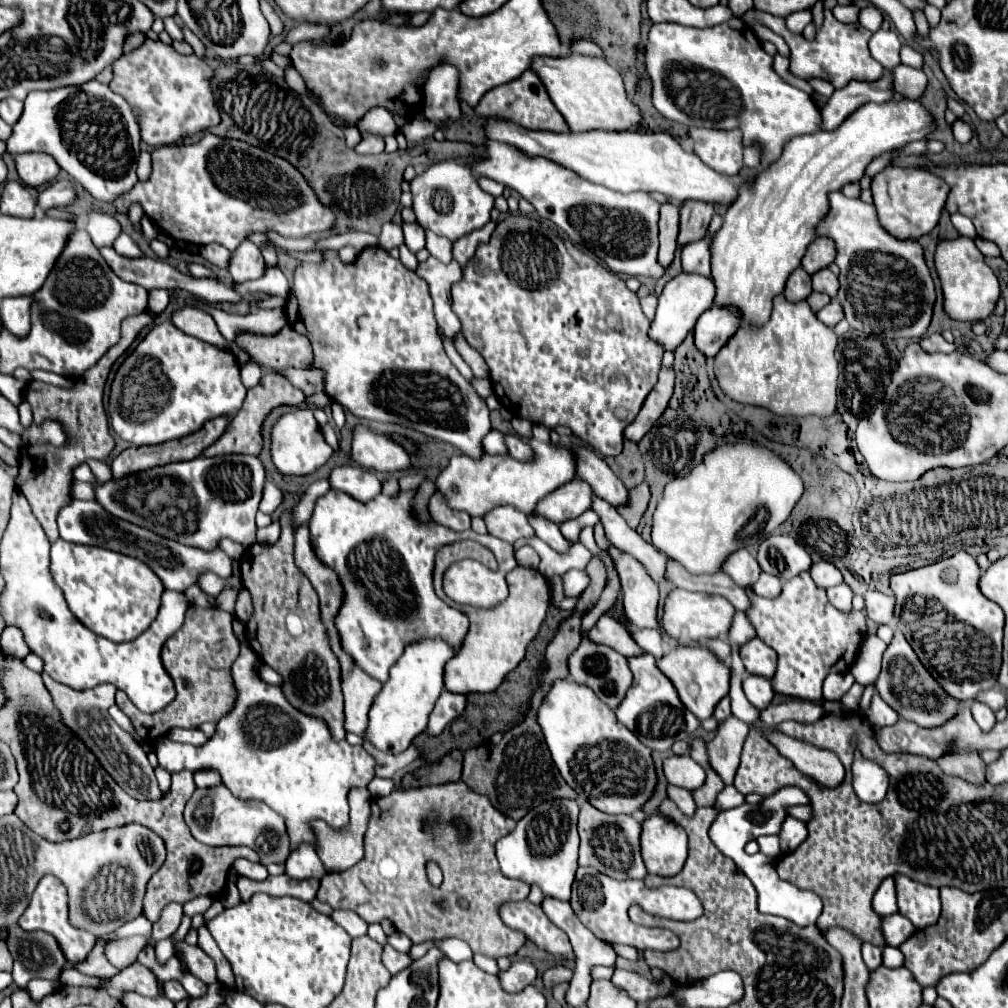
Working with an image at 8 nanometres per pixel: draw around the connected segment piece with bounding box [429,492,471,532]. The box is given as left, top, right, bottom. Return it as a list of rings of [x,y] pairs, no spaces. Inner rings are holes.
[[[435,492],[429,501],[429,513],[435,522],[451,528],[451,530],[469,530],[471,516],[467,512],[459,512],[449,508],[440,492]]]

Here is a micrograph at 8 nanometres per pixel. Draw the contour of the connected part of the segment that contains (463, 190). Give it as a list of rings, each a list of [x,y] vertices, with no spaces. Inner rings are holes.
[[[443,160],[427,166],[411,180],[411,192],[417,220],[425,228],[433,230],[439,236],[447,236],[453,242],[477,228],[483,228],[489,222],[493,196],[483,192],[471,170],[455,160]]]

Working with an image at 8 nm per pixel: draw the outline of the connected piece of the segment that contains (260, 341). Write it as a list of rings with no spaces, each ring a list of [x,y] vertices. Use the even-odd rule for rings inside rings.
[[[283,326],[277,334],[253,334],[239,332],[235,336],[239,346],[249,350],[249,356],[255,358],[261,366],[269,368],[299,368],[313,362],[313,350],[309,350],[309,340],[295,332],[291,326]]]

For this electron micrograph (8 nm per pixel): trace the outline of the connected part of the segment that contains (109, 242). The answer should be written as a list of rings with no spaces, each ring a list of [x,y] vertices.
[[[91,212],[87,216],[87,224],[85,224],[85,230],[89,232],[93,244],[97,248],[103,248],[103,246],[113,246],[115,238],[121,234],[121,226],[119,222],[109,216],[109,214],[103,214],[103,212]]]

